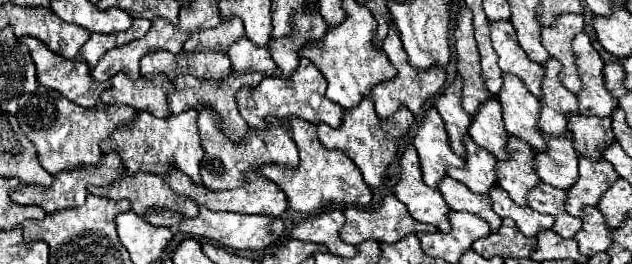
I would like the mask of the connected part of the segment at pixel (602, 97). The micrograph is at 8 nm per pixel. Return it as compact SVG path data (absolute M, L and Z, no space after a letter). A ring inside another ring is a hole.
M578 33L572 39L572 49L576 55L578 75L582 81L582 89L576 95L578 97L578 111L584 115L594 117L610 117L612 109L616 109L616 97L612 97L604 89L604 77L602 77L602 59L598 51L592 47L590 37L586 33Z

